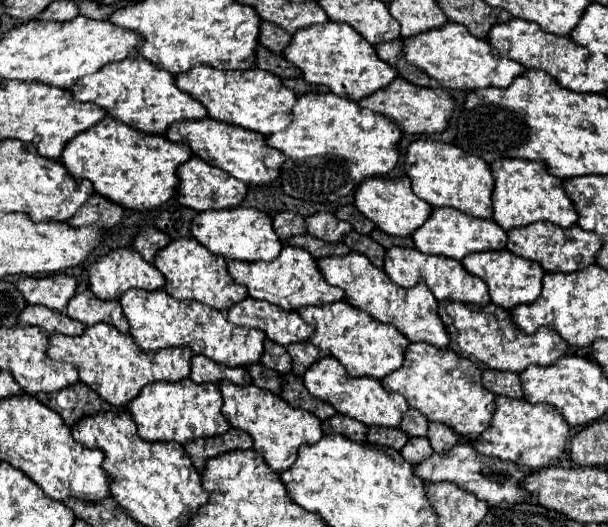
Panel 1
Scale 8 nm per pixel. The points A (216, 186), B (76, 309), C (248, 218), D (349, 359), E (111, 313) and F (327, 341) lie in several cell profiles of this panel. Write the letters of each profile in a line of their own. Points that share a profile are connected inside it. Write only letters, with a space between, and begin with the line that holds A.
A
B E
C
D F

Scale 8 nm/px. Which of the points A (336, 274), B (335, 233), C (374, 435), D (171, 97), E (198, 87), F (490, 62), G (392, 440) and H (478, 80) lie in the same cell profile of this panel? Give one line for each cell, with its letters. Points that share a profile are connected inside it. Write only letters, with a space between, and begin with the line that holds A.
A
B
C G
D
E
F H

